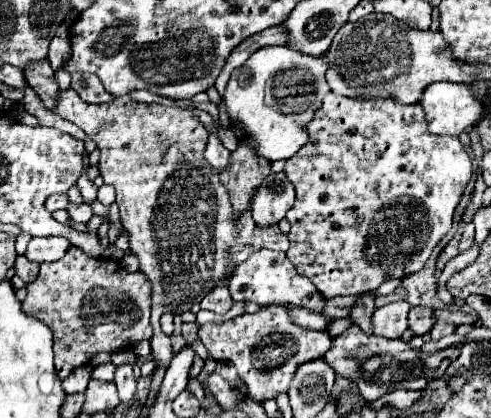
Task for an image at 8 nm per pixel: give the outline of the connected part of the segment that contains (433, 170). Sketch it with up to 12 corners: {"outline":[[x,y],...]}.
{"outline":[[328,93],[284,173],[324,297],[420,271],[474,173],[420,103]]}

